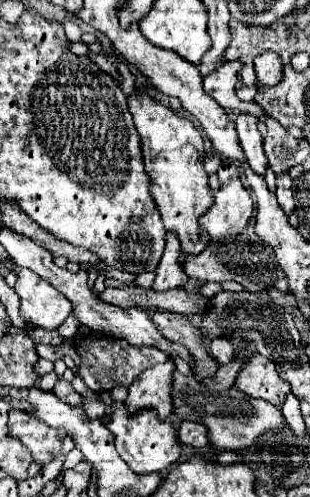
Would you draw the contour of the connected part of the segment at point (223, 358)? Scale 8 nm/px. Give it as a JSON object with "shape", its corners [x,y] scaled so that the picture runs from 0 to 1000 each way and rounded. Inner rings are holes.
{"shape":[[[726,678],[687,682],[687,686],[681,686],[681,714],[694,718],[694,726],[700,726],[706,734],[732,734],[732,730],[745,730],[752,718],[758,718],[745,686],[726,682]]]}

